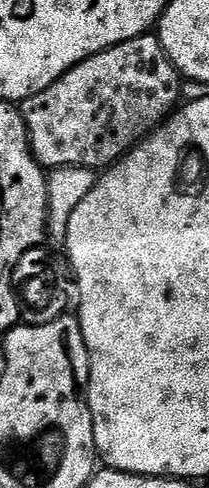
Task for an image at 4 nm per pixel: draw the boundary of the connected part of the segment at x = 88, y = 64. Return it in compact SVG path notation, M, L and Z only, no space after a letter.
M155 34L139 35L114 45L97 55L90 55L74 65L54 85L34 93L19 104L28 130L32 156L45 169L58 167L90 167L107 169L120 162L141 139L147 139L169 115L177 110L182 99L182 76L168 59L168 54Z

